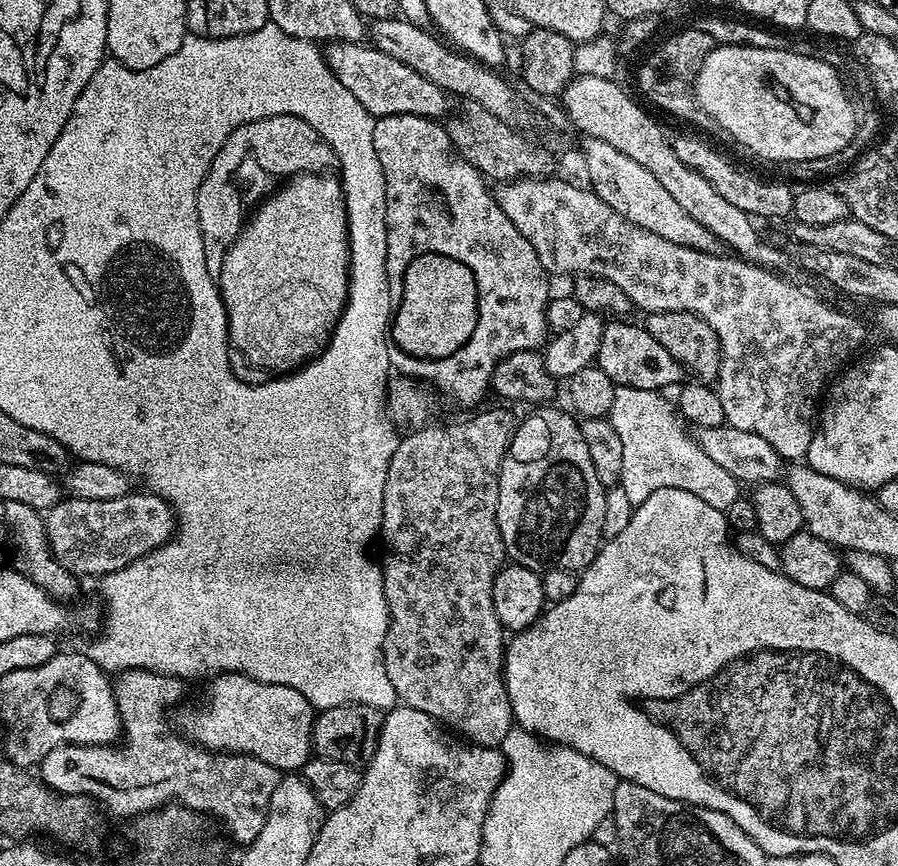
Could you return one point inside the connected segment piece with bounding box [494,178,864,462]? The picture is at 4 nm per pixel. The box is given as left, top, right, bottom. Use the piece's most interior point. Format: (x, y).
(780, 345)

